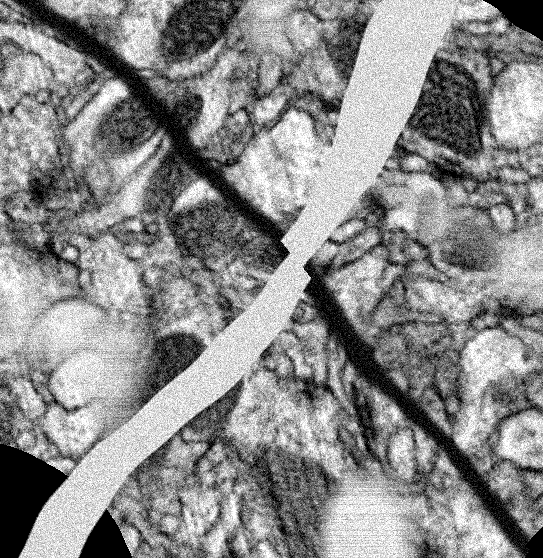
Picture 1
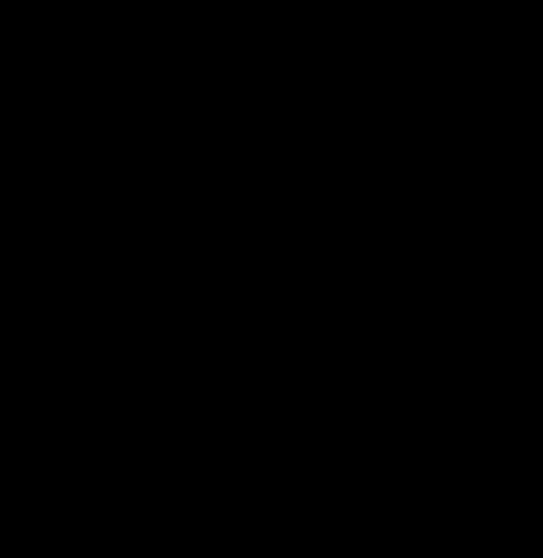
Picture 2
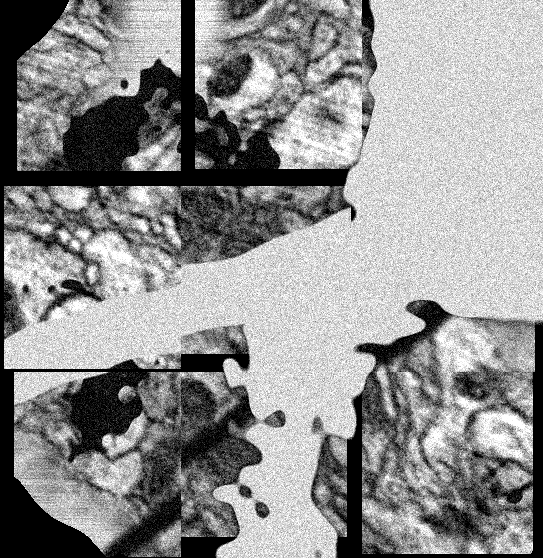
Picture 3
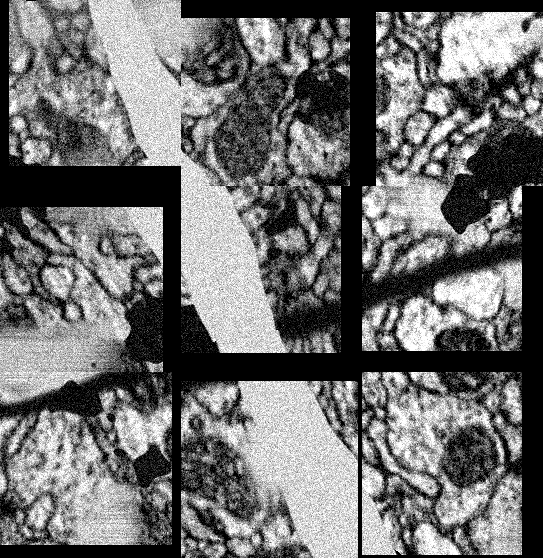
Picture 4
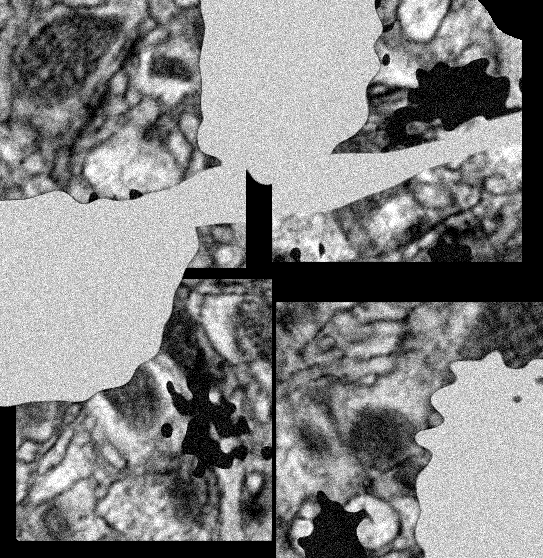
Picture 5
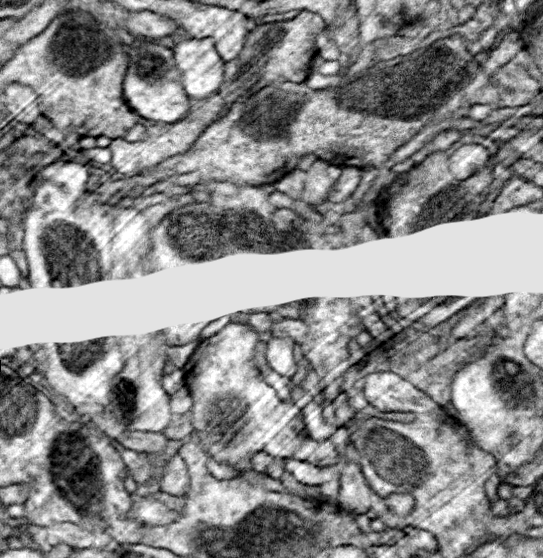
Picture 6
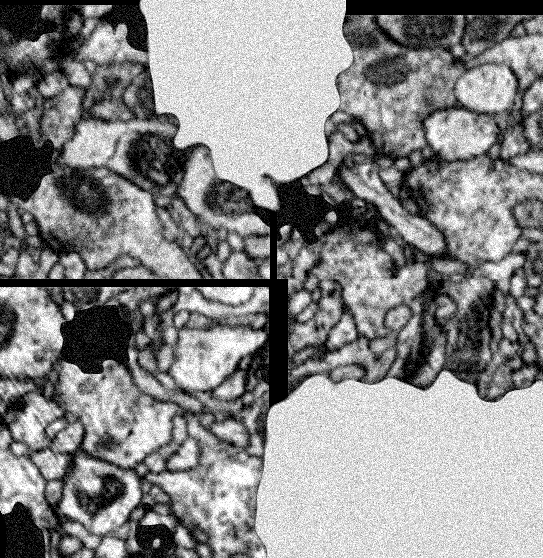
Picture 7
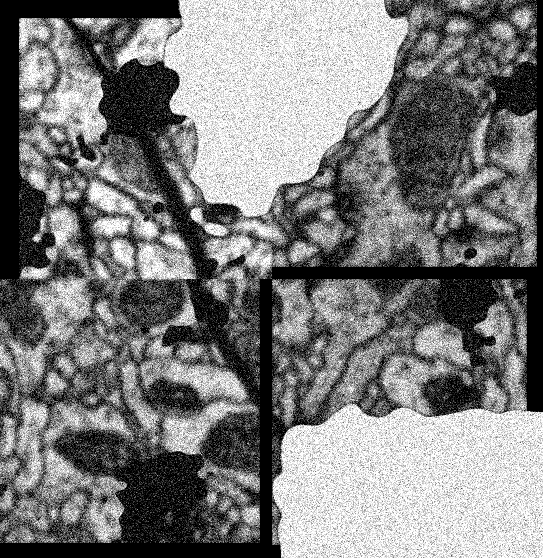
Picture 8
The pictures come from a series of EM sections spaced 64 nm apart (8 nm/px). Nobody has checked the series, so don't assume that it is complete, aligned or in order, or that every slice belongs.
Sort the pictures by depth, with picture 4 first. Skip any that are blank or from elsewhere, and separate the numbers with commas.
4, 8, 6, 3, 1, 5, 7

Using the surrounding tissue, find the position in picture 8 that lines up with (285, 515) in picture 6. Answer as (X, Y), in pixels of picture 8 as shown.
(76, 273)

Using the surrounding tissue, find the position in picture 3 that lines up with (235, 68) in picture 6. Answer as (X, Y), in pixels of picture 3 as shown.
(149, 450)

